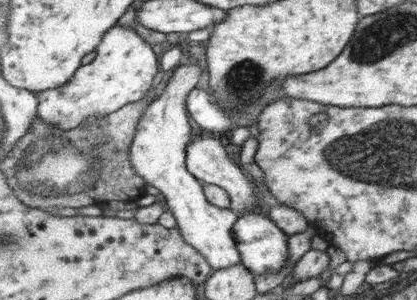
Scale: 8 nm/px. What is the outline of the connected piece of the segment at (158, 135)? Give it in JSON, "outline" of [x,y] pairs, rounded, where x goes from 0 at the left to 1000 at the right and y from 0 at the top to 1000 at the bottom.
{"outline":[[[446,210],[420,223],[398,253],[388,283],[391,310],[362,340],[336,403],[329,447],[312,487],[312,537],[324,577],[393,653],[400,700],[422,723],[424,757],[446,807],[482,837],[518,903],[578,877],[578,837],[571,833],[561,777],[576,720],[556,690],[528,693],[511,683],[492,647],[487,607],[448,550],[448,497],[460,470],[448,333],[453,310],[475,290],[484,250],[487,223],[480,213]]]}

